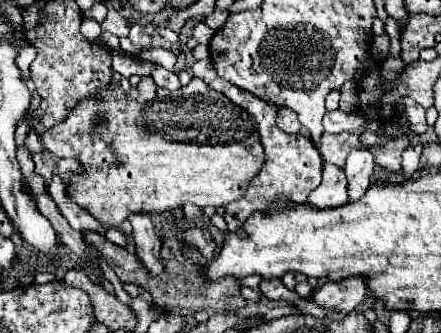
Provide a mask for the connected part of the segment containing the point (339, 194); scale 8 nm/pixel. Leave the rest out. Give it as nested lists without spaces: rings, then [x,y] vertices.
[[[326,162],[322,170],[322,184],[310,192],[308,202],[316,208],[334,208],[349,202],[344,169]]]

